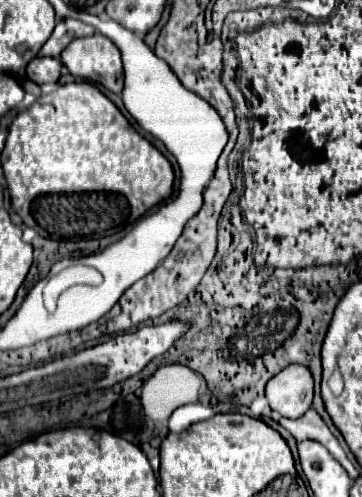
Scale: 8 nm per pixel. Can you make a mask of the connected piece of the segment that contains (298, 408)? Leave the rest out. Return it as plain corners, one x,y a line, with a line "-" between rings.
291,363
265,387
271,409
283,417
301,417
313,401
313,375
305,365

